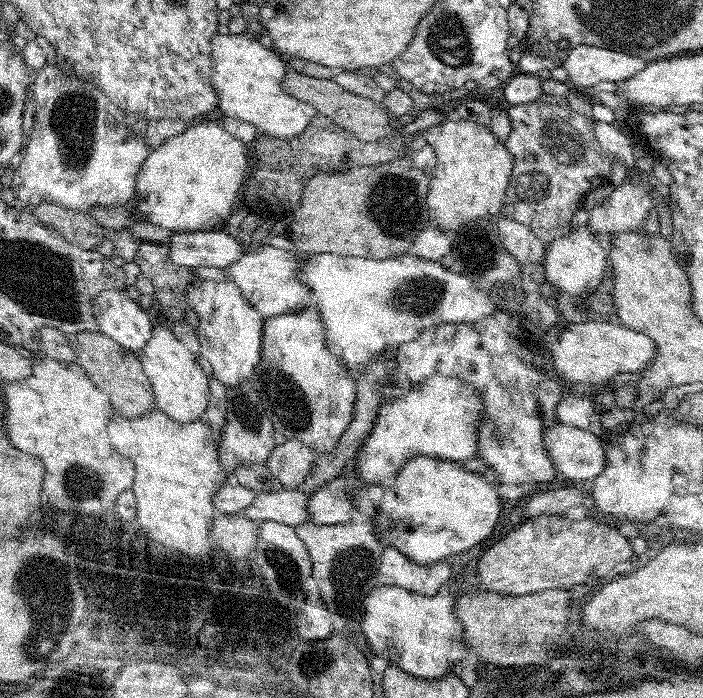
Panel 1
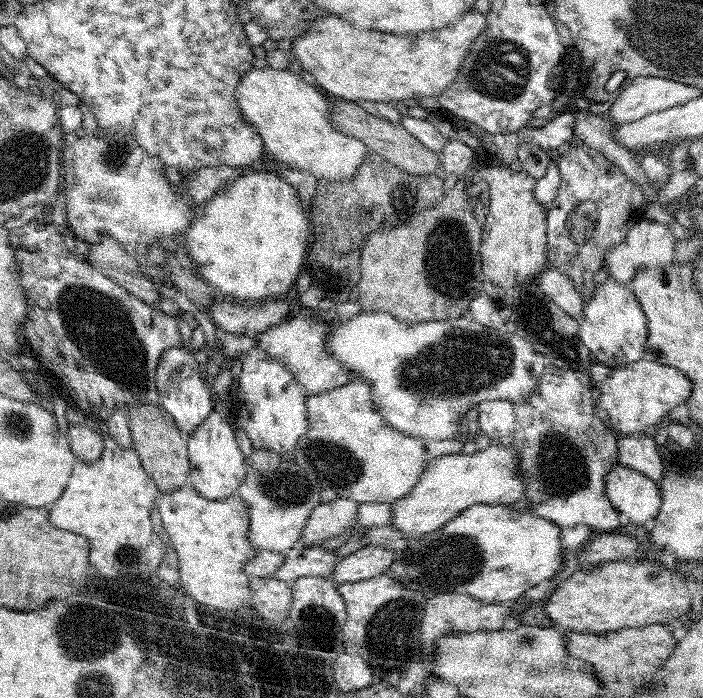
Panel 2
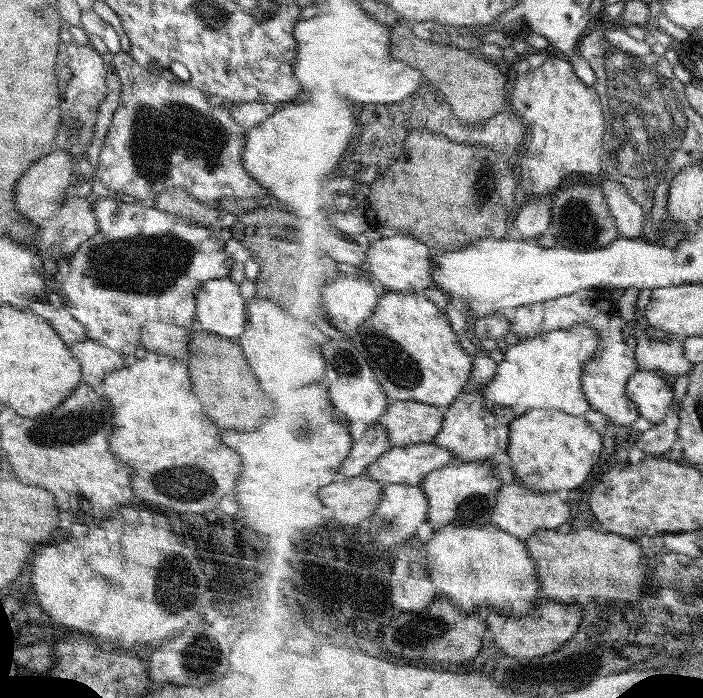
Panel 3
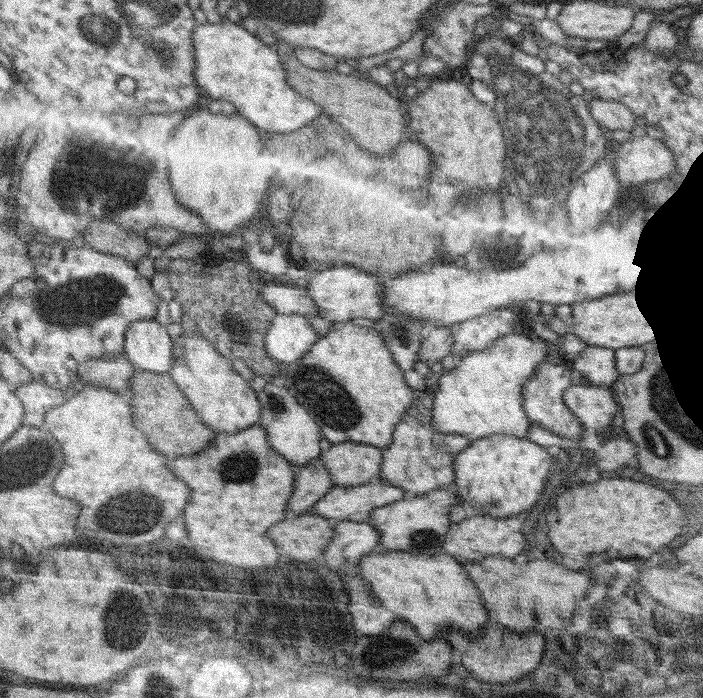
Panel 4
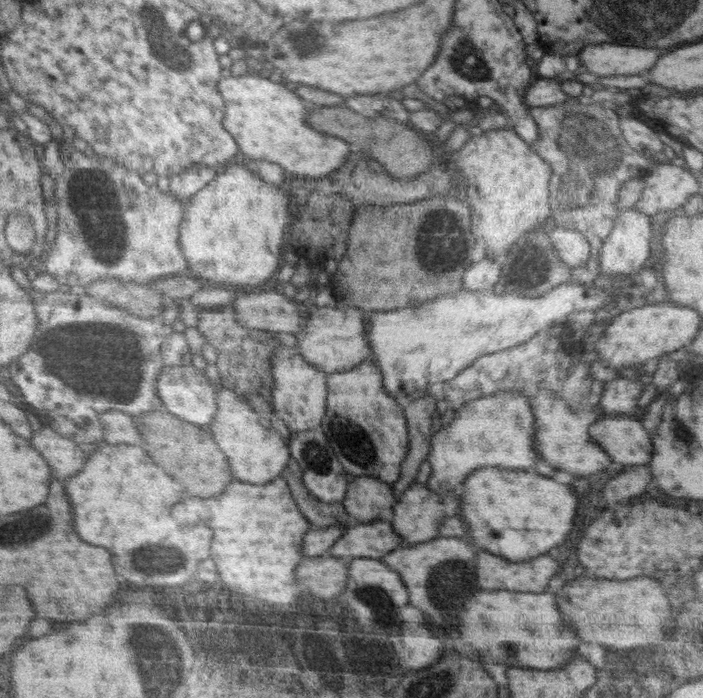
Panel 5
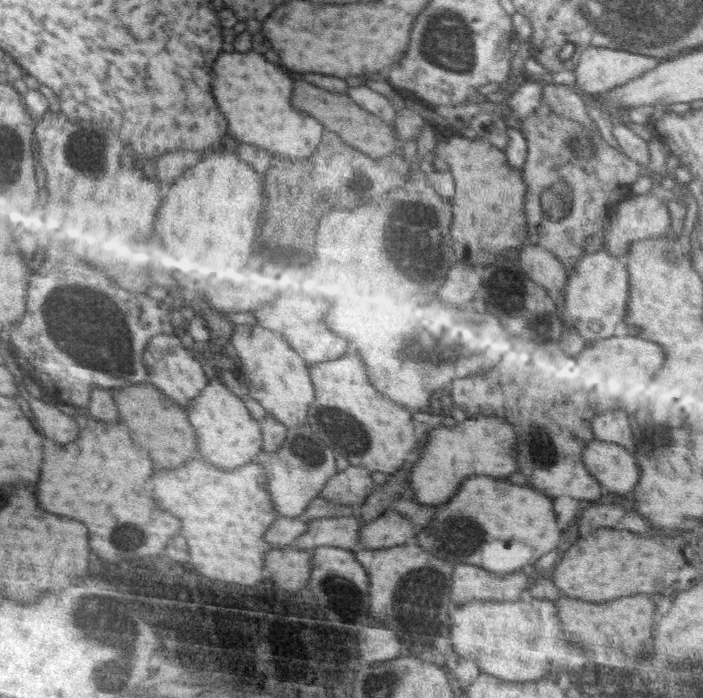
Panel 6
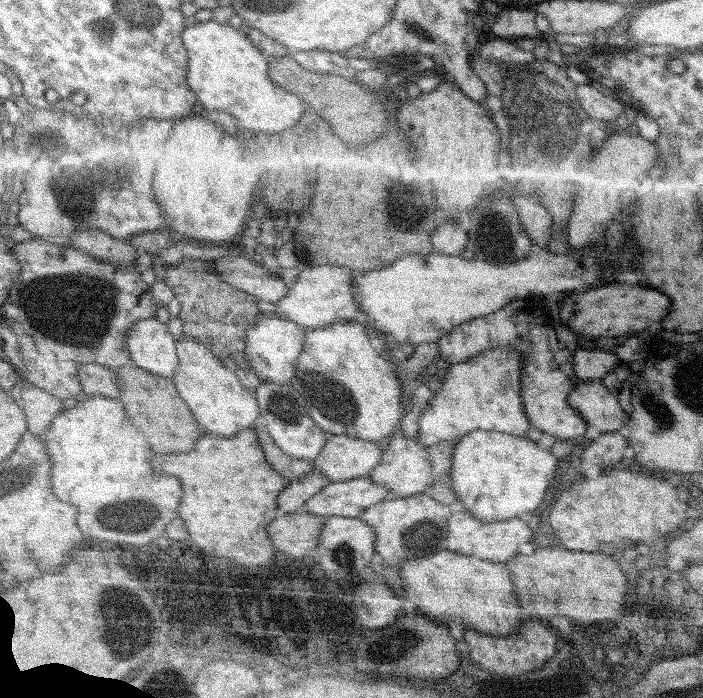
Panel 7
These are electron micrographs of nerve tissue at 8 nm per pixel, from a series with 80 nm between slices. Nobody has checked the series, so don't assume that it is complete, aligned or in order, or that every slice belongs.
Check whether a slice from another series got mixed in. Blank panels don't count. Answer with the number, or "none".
none

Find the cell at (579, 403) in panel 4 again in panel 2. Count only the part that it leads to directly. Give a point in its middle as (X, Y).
(632, 493)

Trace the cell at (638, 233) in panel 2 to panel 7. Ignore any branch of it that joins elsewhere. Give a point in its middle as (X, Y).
(623, 160)

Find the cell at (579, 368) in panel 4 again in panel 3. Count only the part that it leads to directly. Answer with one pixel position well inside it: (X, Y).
(666, 356)

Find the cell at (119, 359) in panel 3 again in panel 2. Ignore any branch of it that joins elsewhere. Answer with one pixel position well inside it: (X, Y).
(86, 444)

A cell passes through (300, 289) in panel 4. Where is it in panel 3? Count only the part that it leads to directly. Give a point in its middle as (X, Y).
(345, 252)

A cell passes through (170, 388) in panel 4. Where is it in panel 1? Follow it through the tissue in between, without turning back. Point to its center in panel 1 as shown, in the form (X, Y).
(118, 372)

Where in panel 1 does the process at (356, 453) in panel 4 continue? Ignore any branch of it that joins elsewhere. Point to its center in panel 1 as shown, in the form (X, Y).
(290, 464)

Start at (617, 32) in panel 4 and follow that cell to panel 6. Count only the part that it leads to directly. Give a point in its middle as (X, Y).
(600, 69)

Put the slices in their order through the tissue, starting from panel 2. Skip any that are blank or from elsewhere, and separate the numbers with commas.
2, 6, 1, 5, 7, 3, 4

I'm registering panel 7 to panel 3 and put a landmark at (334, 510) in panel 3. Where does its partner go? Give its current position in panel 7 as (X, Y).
(289, 543)

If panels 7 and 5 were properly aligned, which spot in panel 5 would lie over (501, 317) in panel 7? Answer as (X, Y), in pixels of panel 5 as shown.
(526, 346)

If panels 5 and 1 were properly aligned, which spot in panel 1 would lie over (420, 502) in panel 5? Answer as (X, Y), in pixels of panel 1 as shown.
(352, 479)

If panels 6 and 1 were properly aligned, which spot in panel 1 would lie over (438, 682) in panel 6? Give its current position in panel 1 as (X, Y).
(357, 669)

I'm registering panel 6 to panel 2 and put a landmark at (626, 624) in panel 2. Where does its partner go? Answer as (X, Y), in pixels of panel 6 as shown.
(619, 594)

